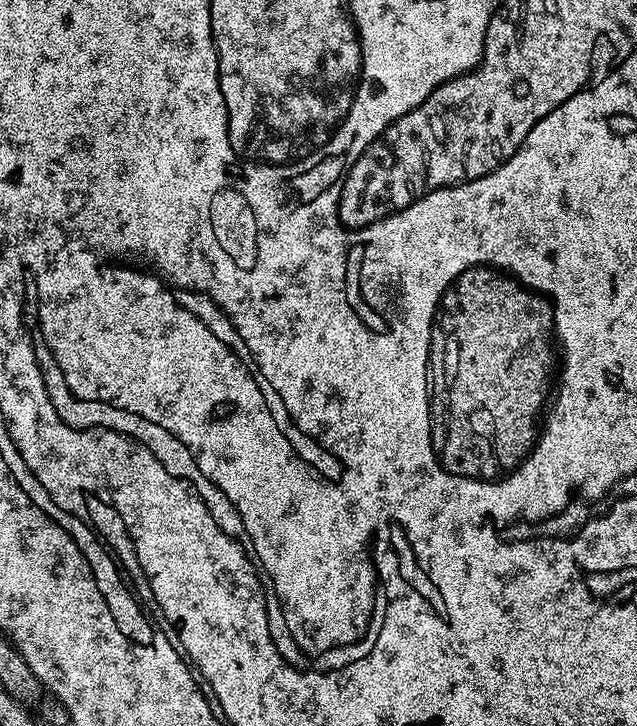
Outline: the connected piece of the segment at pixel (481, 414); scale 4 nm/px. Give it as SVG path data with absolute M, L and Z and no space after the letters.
M482 259L477 262L465 264L460 268L453 279L444 284L438 294L438 303L434 312L428 315L429 332L422 339L424 344L424 357L421 358L421 388L423 391L423 411L426 413L426 434L428 437L428 450L433 453L436 468L445 476L452 479L461 479L467 483L489 483L496 486L499 483L508 484L511 475L530 467L539 456L543 446L553 435L552 423L557 404L560 404L562 390L565 383L565 373L571 354L571 346L562 334L562 322L558 316L555 299L543 283L531 281L525 275L519 275L504 261L497 259Z

